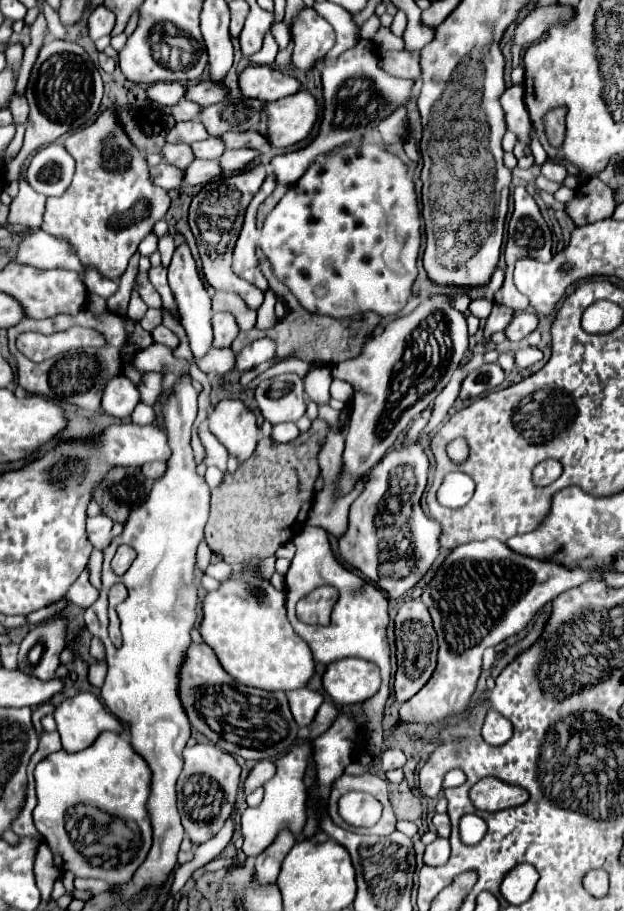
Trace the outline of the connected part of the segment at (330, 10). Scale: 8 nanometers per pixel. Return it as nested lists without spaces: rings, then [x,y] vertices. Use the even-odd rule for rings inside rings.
[[[321,1],[321,3],[315,3],[313,9],[317,13],[321,13],[335,29],[335,35],[337,35],[337,43],[335,47],[331,49],[333,53],[327,55],[327,61],[335,61],[337,55],[341,55],[343,51],[351,49],[361,37],[359,37],[359,27],[353,19],[353,15],[347,11],[347,9],[339,9],[339,5],[331,3],[331,1]]]

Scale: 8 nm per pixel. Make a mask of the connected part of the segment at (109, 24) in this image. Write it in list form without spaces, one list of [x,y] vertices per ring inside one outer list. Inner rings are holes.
[[[97,5],[89,17],[89,37],[97,41],[103,35],[109,35],[115,25],[115,13],[105,5]]]

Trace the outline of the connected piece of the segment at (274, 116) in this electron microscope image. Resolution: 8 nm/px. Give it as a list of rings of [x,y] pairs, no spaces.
[[[299,91],[275,103],[267,103],[267,137],[271,145],[285,149],[307,139],[317,121],[317,113],[319,105],[307,91]]]

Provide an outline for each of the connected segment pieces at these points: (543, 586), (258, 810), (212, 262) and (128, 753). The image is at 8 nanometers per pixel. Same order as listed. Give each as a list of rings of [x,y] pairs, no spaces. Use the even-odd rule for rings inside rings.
[[[485,539],[461,545],[451,551],[451,555],[445,559],[445,563],[439,567],[433,581],[425,587],[421,601],[429,607],[429,613],[433,617],[433,625],[439,637],[439,659],[437,669],[427,681],[427,685],[409,701],[405,701],[399,709],[399,719],[403,723],[427,723],[435,725],[441,721],[447,721],[451,715],[465,713],[471,695],[477,687],[477,679],[481,675],[481,657],[487,647],[495,647],[507,637],[523,631],[529,621],[559,593],[573,589],[589,579],[603,579],[601,573],[587,571],[587,569],[567,569],[563,563],[547,559],[535,559],[521,553],[515,553],[507,547],[507,543],[499,539]]]
[[[299,743],[295,747],[291,747],[281,759],[277,759],[275,763],[279,763],[279,771],[273,779],[269,779],[263,787],[265,787],[265,797],[261,801],[259,807],[247,807],[241,815],[241,833],[245,837],[243,843],[243,851],[245,853],[261,853],[263,849],[267,849],[267,845],[271,845],[271,841],[275,841],[275,837],[279,835],[281,829],[289,829],[293,835],[299,835],[307,823],[307,791],[303,785],[303,773],[307,769],[307,757],[311,755],[311,745],[309,743]]]
[[[255,165],[253,169],[237,173],[237,175],[227,177],[227,179],[217,179],[217,181],[205,185],[195,195],[191,209],[189,209],[189,225],[191,225],[191,231],[197,239],[205,279],[209,281],[209,285],[215,291],[237,293],[251,309],[257,309],[263,303],[263,293],[259,289],[255,289],[255,285],[239,279],[231,269],[231,261],[233,261],[235,241],[237,241],[239,231],[243,227],[245,209],[251,203],[253,195],[263,185],[263,181],[265,181],[265,165]]]
[[[103,731],[93,745],[77,753],[51,753],[35,767],[37,807],[33,811],[35,827],[45,837],[53,855],[61,855],[63,867],[75,877],[103,879],[115,885],[131,881],[137,867],[151,849],[151,819],[147,799],[151,791],[151,769],[147,761],[119,733]]]

